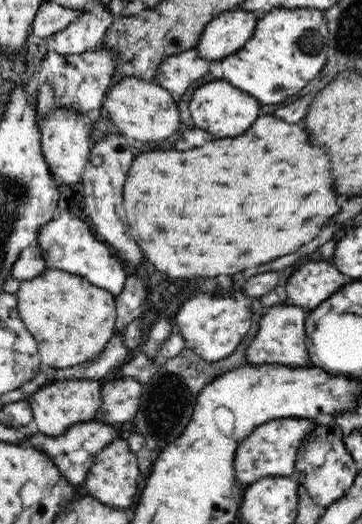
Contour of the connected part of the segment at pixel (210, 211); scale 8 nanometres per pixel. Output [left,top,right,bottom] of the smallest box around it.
[123,115,339,277]

